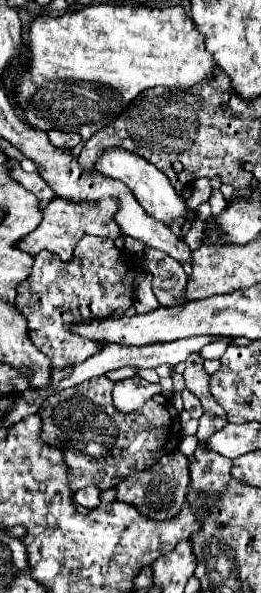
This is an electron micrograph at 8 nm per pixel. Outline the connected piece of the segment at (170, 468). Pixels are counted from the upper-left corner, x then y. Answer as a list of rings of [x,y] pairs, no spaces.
[[[174,451],[166,457],[162,457],[158,461],[158,465],[140,471],[138,475],[130,475],[130,479],[124,479],[122,483],[116,485],[116,493],[118,493],[118,501],[126,501],[132,503],[134,507],[138,507],[138,511],[154,521],[164,521],[168,517],[174,517],[182,503],[184,503],[184,495],[188,491],[190,485],[190,461],[184,453]]]

